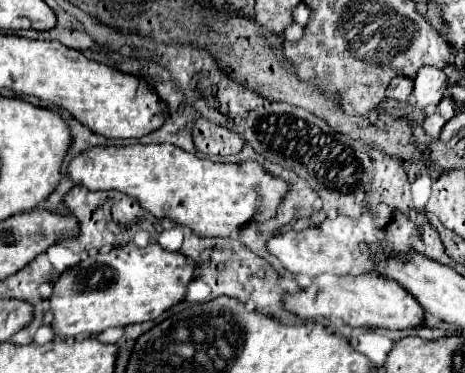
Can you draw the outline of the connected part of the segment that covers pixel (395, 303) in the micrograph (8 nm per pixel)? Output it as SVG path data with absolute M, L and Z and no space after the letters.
M375 273L369 275L319 275L313 283L299 293L287 293L283 297L285 311L301 317L325 317L343 321L349 327L385 327L385 329L409 329L417 327L423 321L423 309L417 305L413 295L409 295L403 287L393 281L379 277Z

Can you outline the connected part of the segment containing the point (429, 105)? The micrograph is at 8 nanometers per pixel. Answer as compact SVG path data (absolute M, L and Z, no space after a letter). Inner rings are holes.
M421 67L417 71L415 87L413 87L415 107L421 111L433 109L443 99L445 89L447 89L447 75L441 69Z

